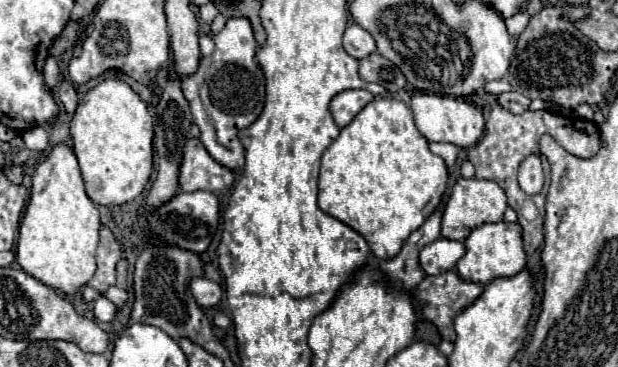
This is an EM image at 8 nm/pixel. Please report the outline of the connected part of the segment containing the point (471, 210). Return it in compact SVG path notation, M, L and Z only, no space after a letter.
M459 178L445 206L445 214L441 220L441 236L463 242L473 228L487 222L501 222L505 210L507 210L507 196L503 188L499 188L499 184L495 184L493 180Z

